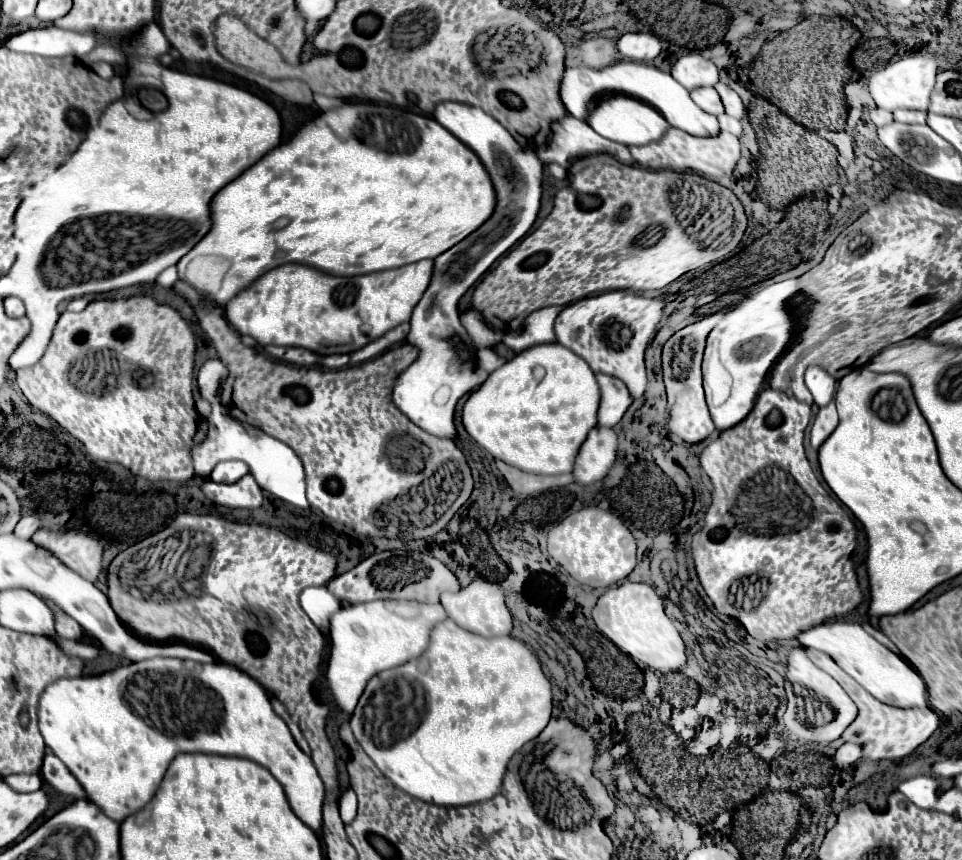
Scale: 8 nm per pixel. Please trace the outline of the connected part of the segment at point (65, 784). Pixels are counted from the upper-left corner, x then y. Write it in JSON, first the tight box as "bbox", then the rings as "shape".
{"bbox":[42,754,82,798],"shape":[[[50,754],[50,758],[44,758],[44,766],[42,766],[42,776],[46,778],[48,784],[52,784],[58,792],[76,798],[82,798],[82,786],[78,784],[78,780],[70,774],[70,770],[54,756]]]}

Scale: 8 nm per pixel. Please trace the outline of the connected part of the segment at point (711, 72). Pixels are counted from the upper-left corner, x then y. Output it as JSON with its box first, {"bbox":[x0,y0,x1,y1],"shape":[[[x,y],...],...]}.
{"bbox":[672,52,718,90],"shape":[[[692,52],[682,56],[674,68],[672,76],[688,90],[700,88],[700,86],[714,86],[718,82],[718,68],[712,60],[702,58],[700,54]]]}

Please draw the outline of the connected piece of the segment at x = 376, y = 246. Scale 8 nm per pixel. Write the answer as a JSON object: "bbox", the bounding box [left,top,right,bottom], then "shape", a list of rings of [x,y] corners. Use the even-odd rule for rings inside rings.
{"bbox":[178,104,496,306],"shape":[[[344,104],[342,108],[334,108],[328,112],[322,112],[318,118],[302,126],[296,136],[292,136],[288,142],[280,144],[272,152],[268,152],[260,162],[256,162],[252,168],[248,168],[244,174],[240,174],[232,184],[226,184],[212,200],[212,228],[208,236],[204,236],[188,256],[184,256],[178,262],[178,272],[184,276],[184,270],[188,262],[200,254],[214,254],[230,260],[230,268],[222,278],[222,286],[216,294],[216,302],[224,306],[232,296],[236,296],[240,290],[244,290],[248,284],[252,284],[260,274],[282,266],[286,262],[298,262],[314,266],[322,272],[330,272],[336,276],[358,276],[358,274],[370,274],[378,270],[390,270],[400,268],[404,264],[412,264],[424,258],[436,258],[460,240],[464,240],[468,234],[478,230],[494,212],[496,208],[496,190],[494,184],[480,162],[480,158],[454,134],[450,134],[444,126],[440,126],[434,118],[422,116],[410,110],[402,110],[396,106],[384,106],[384,104]]]}

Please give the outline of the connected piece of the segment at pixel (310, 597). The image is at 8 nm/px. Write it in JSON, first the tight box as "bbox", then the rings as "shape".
{"bbox":[300,586,342,634],"shape":[[[310,586],[304,588],[300,594],[300,606],[308,614],[308,618],[320,628],[324,634],[328,634],[328,622],[330,616],[342,608],[340,598],[332,596],[326,586]]]}

